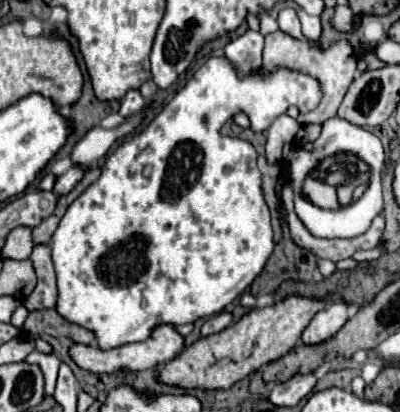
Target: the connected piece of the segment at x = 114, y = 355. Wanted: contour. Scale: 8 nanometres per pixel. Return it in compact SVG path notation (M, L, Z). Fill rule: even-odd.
M160 325L154 329L150 339L142 343L130 343L122 345L110 351L100 351L98 347L86 347L86 345L72 345L70 347L70 357L76 361L78 367L90 371L90 373L118 373L118 371L144 371L144 369L154 369L170 359L174 359L182 349L186 347L184 337L172 327L172 325Z

